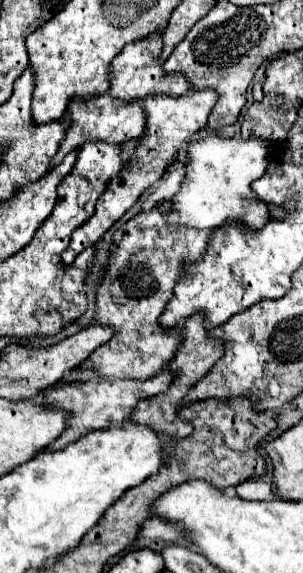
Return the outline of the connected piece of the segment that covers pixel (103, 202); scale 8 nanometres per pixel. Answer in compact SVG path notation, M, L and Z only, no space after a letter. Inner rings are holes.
M205 88L199 92L193 90L193 92L189 92L185 96L177 96L177 98L169 96L169 94L153 94L153 96L145 98L143 108L147 114L147 130L149 132L145 134L143 144L131 156L129 168L125 168L125 172L115 176L115 180L109 182L109 188L105 190L101 200L97 200L95 214L81 228L77 228L77 232L73 232L71 244L61 256L65 260L65 264L73 264L75 256L83 248L93 246L139 200L139 196L163 176L167 166L177 160L177 150L181 148L181 144L189 136L193 136L197 130L207 126L209 114L215 104L217 104L217 92L213 88Z

